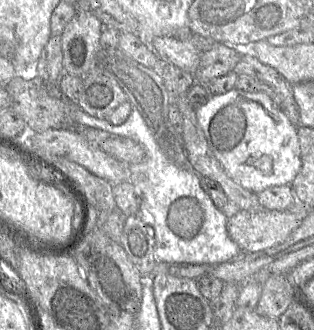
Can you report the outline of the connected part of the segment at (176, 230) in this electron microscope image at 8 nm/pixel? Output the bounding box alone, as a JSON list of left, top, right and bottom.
[75,106,246,265]

